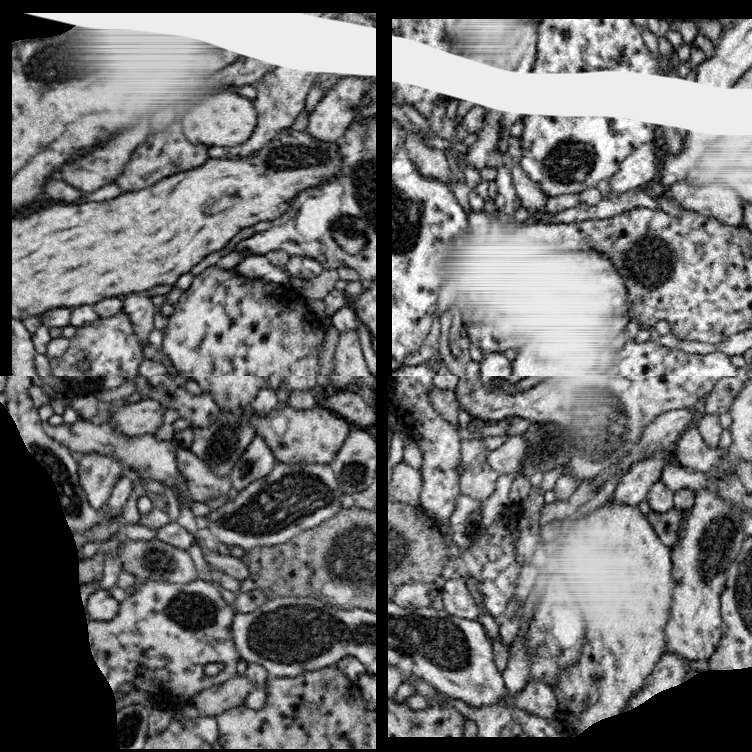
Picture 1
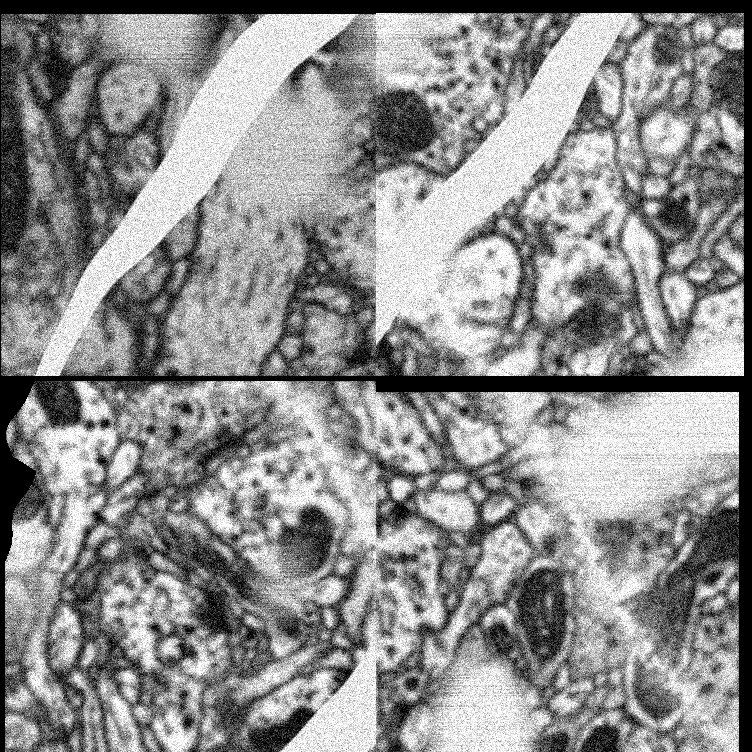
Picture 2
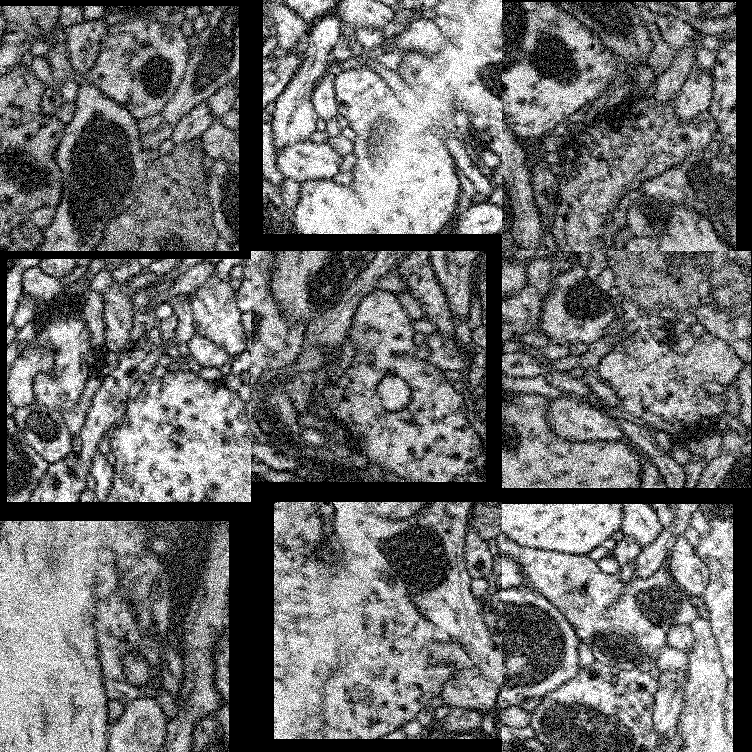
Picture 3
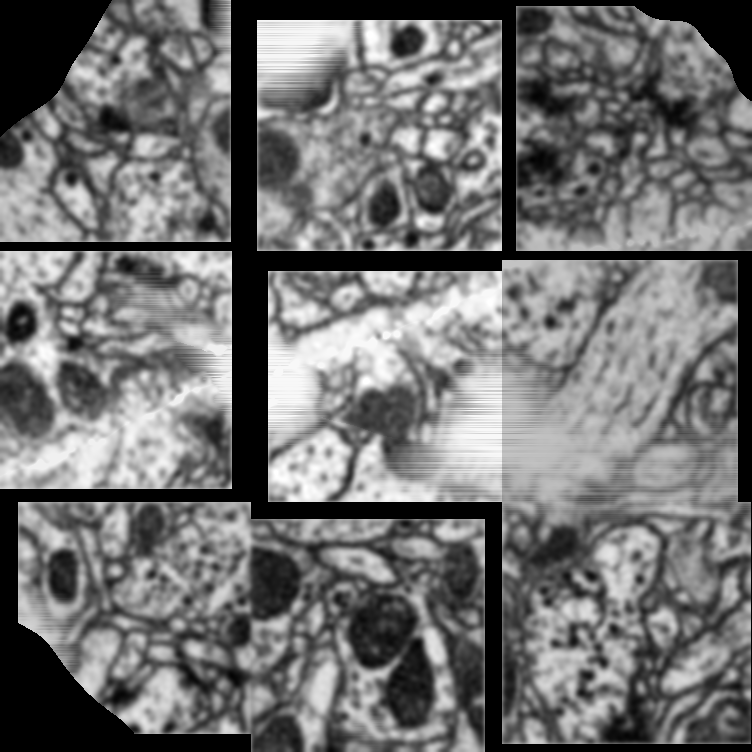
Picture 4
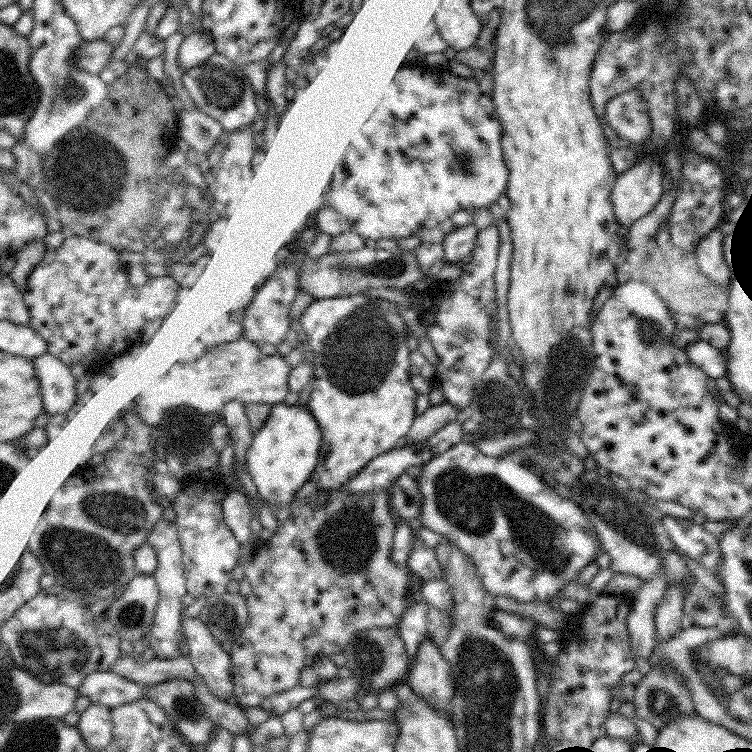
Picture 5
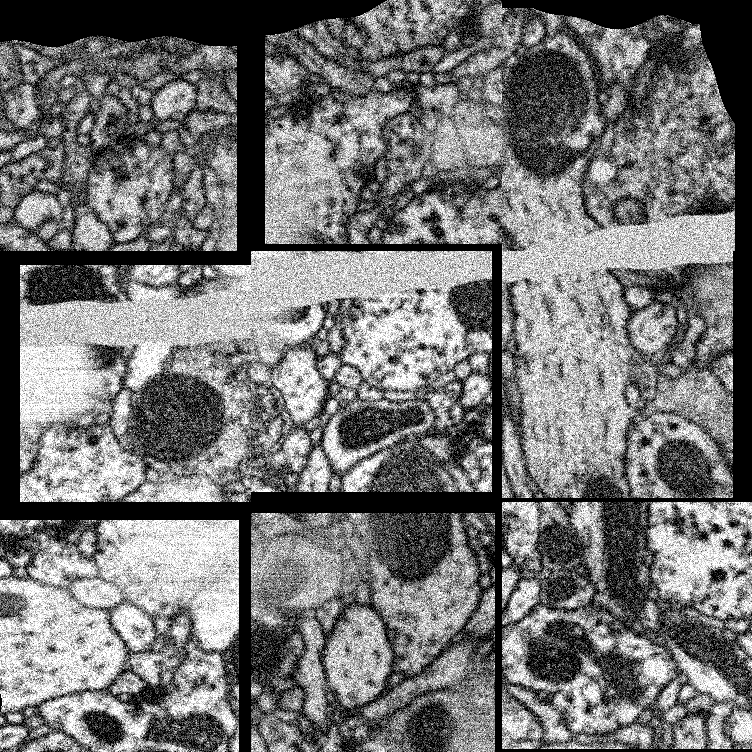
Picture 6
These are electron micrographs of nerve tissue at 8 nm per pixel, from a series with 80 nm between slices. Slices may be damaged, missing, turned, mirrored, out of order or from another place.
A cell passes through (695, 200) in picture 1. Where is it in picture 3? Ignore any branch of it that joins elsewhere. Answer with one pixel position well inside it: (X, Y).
(473, 689)

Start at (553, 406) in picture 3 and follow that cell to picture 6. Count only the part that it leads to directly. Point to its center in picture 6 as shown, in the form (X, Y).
(96, 593)

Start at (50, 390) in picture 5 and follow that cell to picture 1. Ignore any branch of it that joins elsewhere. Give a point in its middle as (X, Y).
(634, 485)

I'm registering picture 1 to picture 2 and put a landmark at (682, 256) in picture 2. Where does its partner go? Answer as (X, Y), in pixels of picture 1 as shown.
(665, 477)

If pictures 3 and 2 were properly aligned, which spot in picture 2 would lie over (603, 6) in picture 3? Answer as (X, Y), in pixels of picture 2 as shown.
(199, 553)

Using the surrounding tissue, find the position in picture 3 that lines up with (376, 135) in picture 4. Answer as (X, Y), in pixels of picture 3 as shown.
(195, 168)

